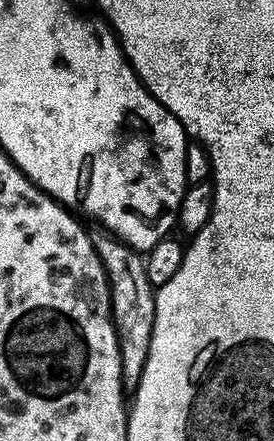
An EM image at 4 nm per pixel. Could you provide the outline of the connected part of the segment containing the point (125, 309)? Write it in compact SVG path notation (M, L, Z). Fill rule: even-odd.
M99 226L89 227L88 237L96 247L98 258L102 258L102 266L108 275L112 321L118 338L118 354L122 354L124 386L125 389L134 390L142 378L142 370L146 370L146 358L150 354L150 338L154 334L154 314L156 313L156 289L152 287L150 278L146 278L146 266L141 253L135 252L130 245L119 240L113 232L107 232L105 228Z

